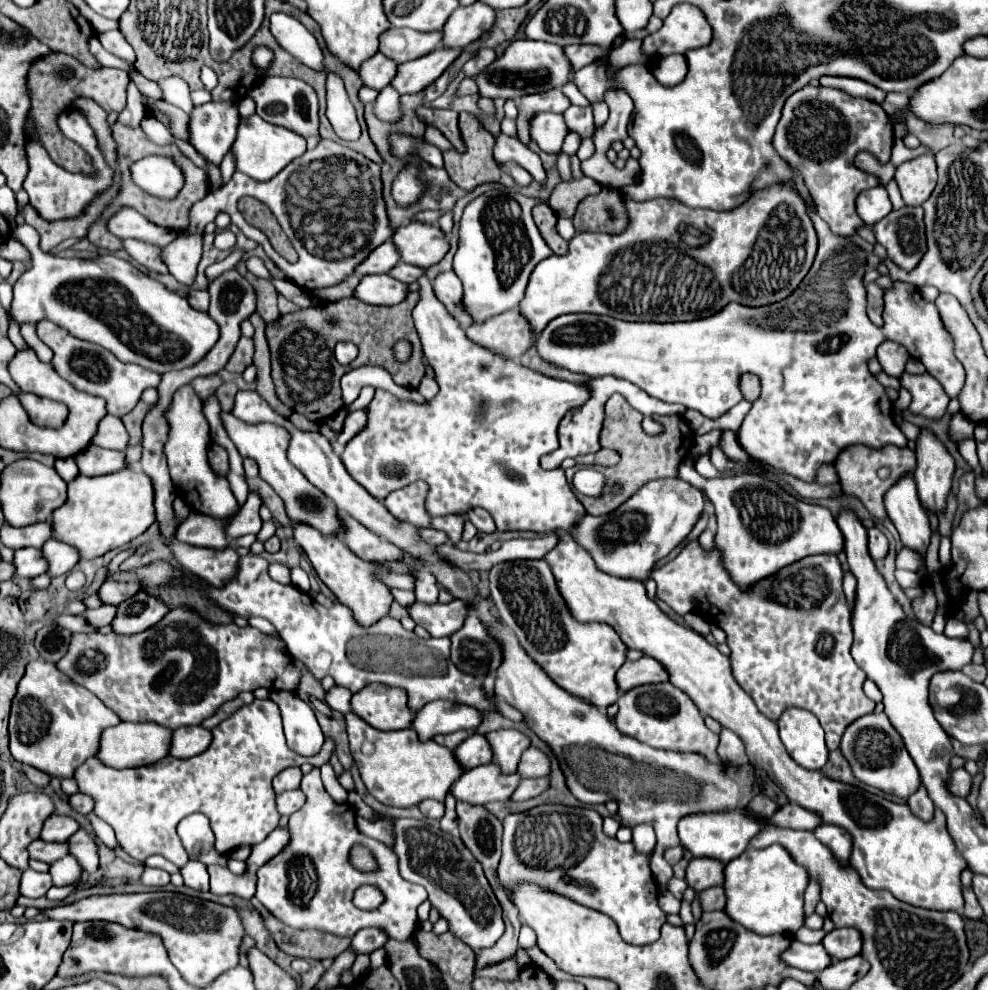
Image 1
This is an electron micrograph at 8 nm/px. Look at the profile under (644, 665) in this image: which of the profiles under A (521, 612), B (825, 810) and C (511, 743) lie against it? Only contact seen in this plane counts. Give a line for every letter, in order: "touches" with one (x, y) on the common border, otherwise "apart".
A: touches (614, 678)
B: touches (660, 663)
C: apart

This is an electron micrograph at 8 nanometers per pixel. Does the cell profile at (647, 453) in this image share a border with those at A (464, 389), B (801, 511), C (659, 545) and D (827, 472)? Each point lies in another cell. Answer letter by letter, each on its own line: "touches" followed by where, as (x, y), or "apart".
A: touches (579, 501)
B: touches (678, 466)
C: touches (630, 496)
D: apart

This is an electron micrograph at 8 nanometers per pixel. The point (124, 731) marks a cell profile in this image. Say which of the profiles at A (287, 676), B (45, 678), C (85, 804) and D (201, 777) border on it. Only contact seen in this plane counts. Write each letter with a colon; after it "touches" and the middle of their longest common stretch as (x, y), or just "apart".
A: touches (147, 721)
B: touches (100, 736)
C: apart
D: touches (127, 767)

